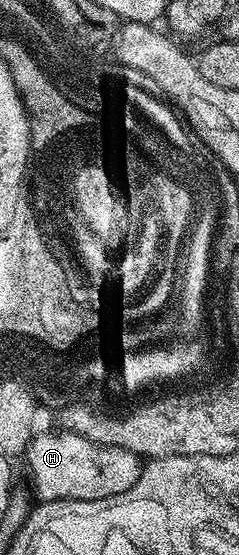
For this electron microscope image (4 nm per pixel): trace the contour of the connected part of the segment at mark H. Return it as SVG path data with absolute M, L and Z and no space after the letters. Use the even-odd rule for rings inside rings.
M41 437L28 450L23 460L32 476L32 489L39 500L97 501L119 493L120 485L137 482L142 472L142 459L128 449L88 445L76 437Z

